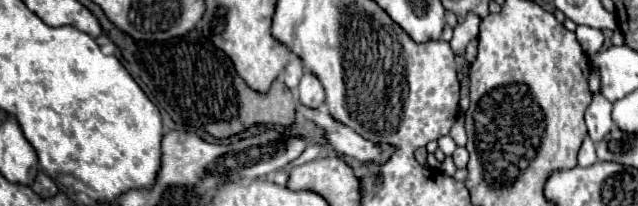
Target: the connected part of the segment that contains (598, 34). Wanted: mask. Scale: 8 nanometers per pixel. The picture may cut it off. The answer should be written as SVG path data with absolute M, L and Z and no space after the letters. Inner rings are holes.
M578 27L576 29L576 37L582 45L582 49L588 53L588 55L594 55L600 51L602 43L604 43L604 35L600 29L592 29L592 27Z

